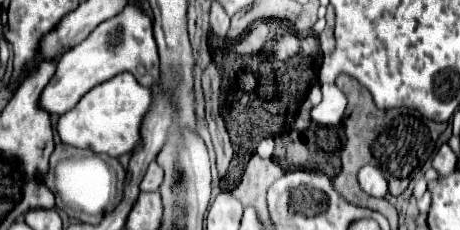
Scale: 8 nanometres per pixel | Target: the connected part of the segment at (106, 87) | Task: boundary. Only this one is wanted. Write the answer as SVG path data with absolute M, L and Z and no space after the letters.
M120 73L96 85L78 101L74 109L64 113L56 123L56 133L66 145L92 149L94 153L106 153L110 157L120 157L124 153L130 153L138 145L138 129L150 105L152 91L142 87L134 79L134 75Z

